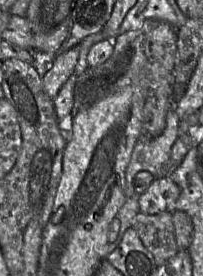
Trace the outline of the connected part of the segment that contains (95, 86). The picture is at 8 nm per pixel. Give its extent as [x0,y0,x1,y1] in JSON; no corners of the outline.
[71,19,176,138]

